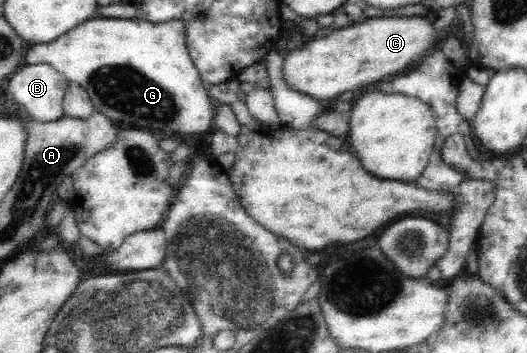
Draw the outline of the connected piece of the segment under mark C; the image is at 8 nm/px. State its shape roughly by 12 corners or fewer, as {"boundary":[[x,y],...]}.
{"boundary":[[420,16],[367,18],[283,58],[288,87],[332,100],[440,40]]}

